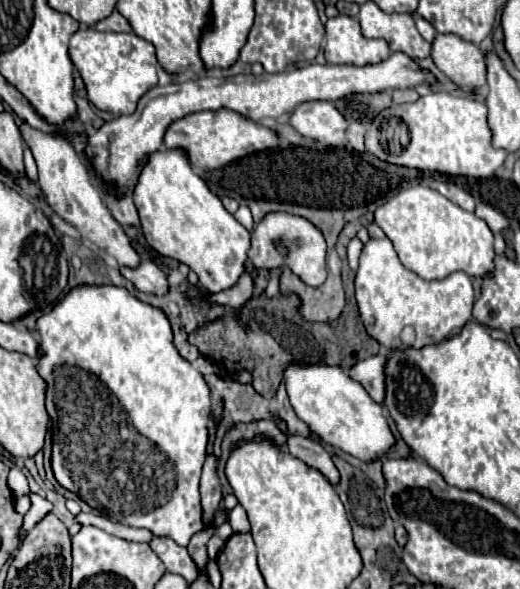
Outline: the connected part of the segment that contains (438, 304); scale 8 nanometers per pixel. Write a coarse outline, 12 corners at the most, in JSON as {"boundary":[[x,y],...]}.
{"boundary":[[369,239],[355,299],[385,349],[459,331],[471,319],[471,277],[425,281],[389,239]]}

